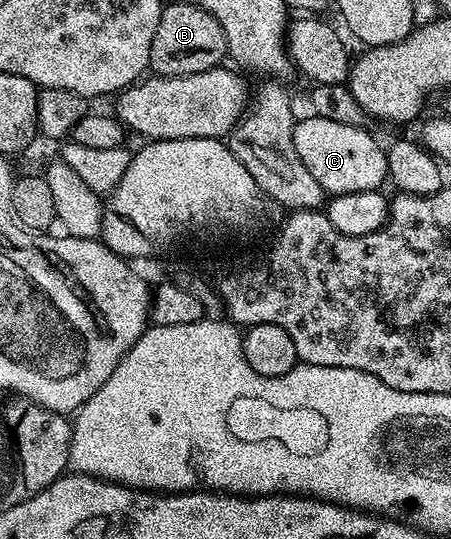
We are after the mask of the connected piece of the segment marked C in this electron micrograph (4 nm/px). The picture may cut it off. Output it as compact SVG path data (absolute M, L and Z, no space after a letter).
M316 118L307 126L306 123L297 121L292 127L294 148L298 148L298 156L306 168L310 168L310 176L322 184L325 195L335 196L349 194L350 192L366 192L367 190L380 190L383 182L388 178L388 155L385 147L376 143L376 138L370 131L364 130L363 125L351 126L338 124L338 120Z

